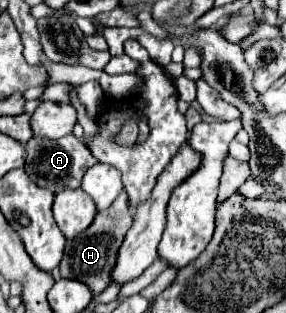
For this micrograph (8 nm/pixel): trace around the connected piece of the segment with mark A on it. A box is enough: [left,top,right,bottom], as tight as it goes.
[24,134,96,194]

